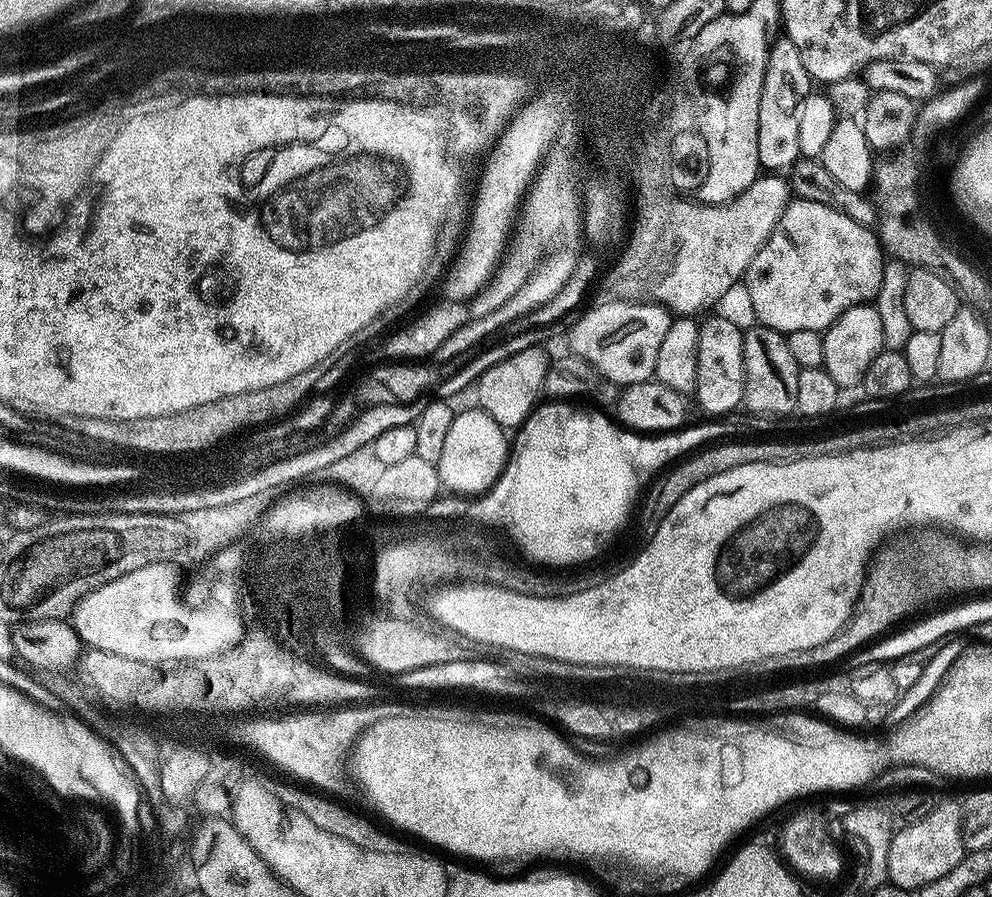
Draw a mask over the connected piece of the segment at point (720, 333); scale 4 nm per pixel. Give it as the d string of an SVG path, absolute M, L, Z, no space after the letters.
M712 316L708 321L700 324L698 334L698 378L696 379L696 391L694 399L700 403L704 412L709 412L709 417L724 418L727 412L738 409L744 402L744 333L741 325L727 320L724 316Z

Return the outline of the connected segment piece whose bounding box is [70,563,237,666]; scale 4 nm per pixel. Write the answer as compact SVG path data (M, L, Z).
M157 564L142 566L142 570L134 570L114 582L102 585L85 600L76 606L70 617L70 623L80 636L81 645L89 649L124 655L126 659L148 666L163 660L209 659L219 656L236 647L236 632L232 636L224 636L224 632L216 632L210 626L201 626L200 616L196 612L188 612L180 600L176 600L176 567L159 568Z

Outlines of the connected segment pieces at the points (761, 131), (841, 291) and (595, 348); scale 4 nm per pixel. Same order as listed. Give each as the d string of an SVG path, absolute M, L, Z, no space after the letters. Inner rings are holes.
M783 34L777 35L775 41L771 41L768 49L768 60L765 62L764 81L761 88L761 100L758 102L758 158L761 169L769 173L776 174L785 168L791 169L798 160L801 159L800 147L798 146L798 118L796 117L796 107L799 106L802 94L809 91L810 77L806 66L802 66L802 58L798 54L798 46L790 42L790 38Z
M789 199L772 239L754 254L743 287L748 287L755 319L785 334L794 330L823 333L846 310L875 301L880 294L886 256L877 233L822 201Z
M606 300L582 315L570 332L570 348L574 355L586 360L600 372L601 377L613 381L621 387L651 380L656 373L658 351L666 332L672 324L672 316L667 308L659 304L645 304L643 302Z

